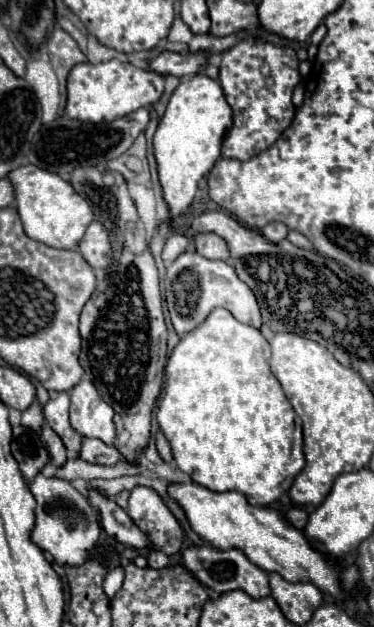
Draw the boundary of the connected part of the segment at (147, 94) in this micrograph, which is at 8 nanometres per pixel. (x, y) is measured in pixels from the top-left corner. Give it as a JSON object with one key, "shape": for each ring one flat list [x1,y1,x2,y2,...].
{"shape":[[107,60,101,64,77,64,67,78,67,106,65,114,81,122,111,122,143,106,155,104,165,92,165,76,153,70,137,68,129,62]]}

